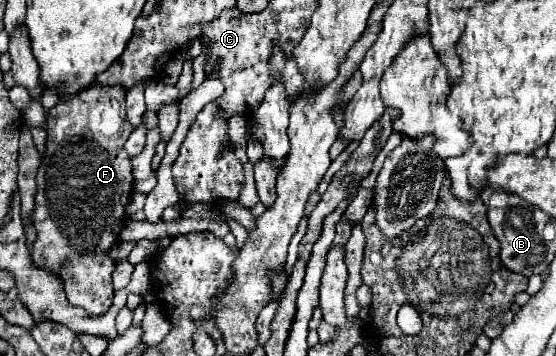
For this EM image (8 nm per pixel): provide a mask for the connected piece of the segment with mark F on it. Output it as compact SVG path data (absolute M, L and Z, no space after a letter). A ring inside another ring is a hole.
M93 85L87 91L71 97L69 101L57 103L47 115L45 131L47 151L37 171L37 197L35 211L31 217L37 229L37 241L31 247L31 257L37 267L57 275L63 281L71 305L85 307L89 309L87 313L95 317L105 313L113 299L111 273L115 269L115 261L109 257L109 251L119 243L125 205L133 189L131 157L123 149L123 143L133 131L133 125L129 125L125 113L125 89L119 85L113 87Z

